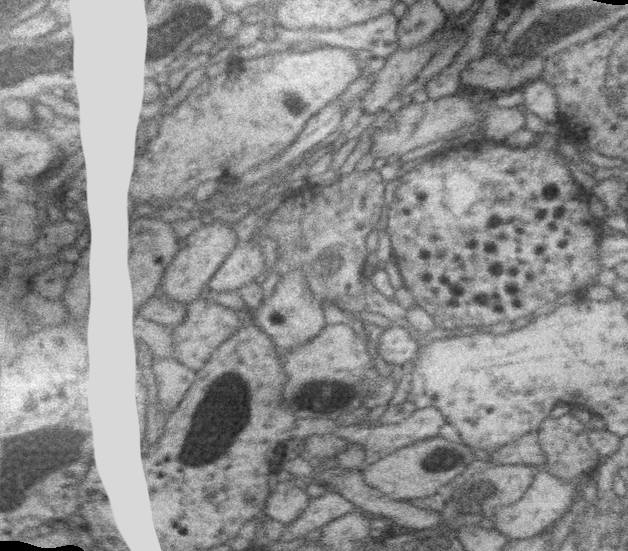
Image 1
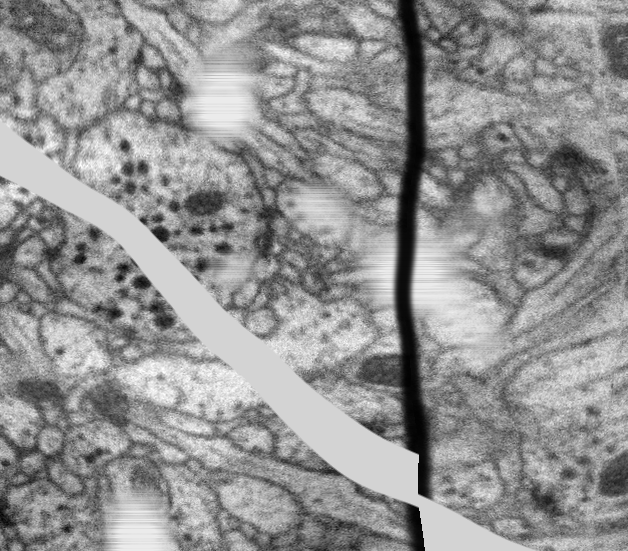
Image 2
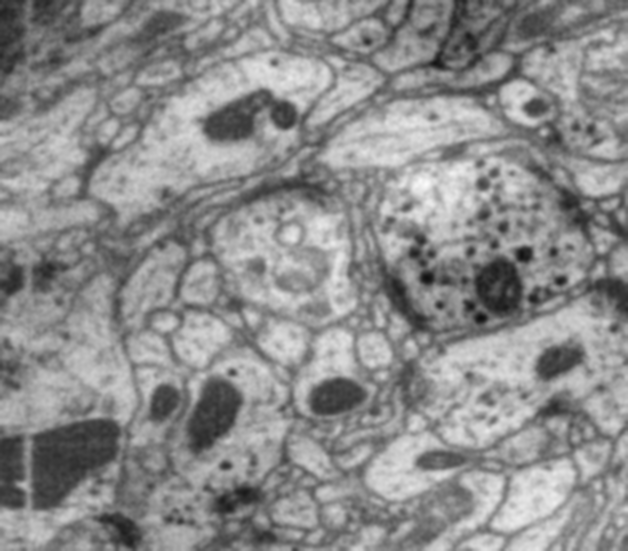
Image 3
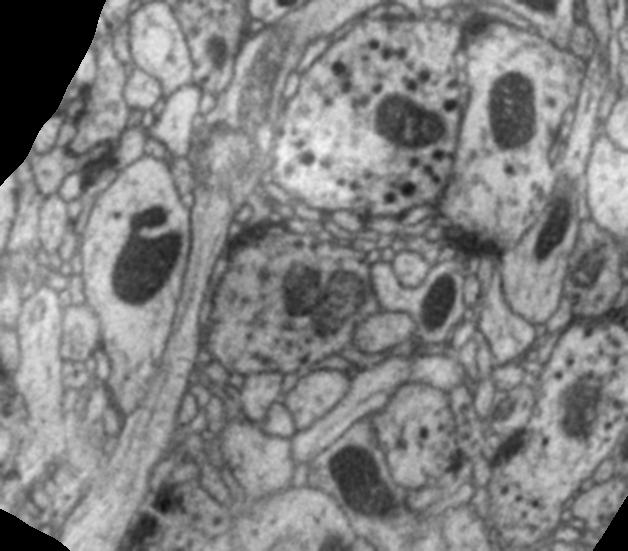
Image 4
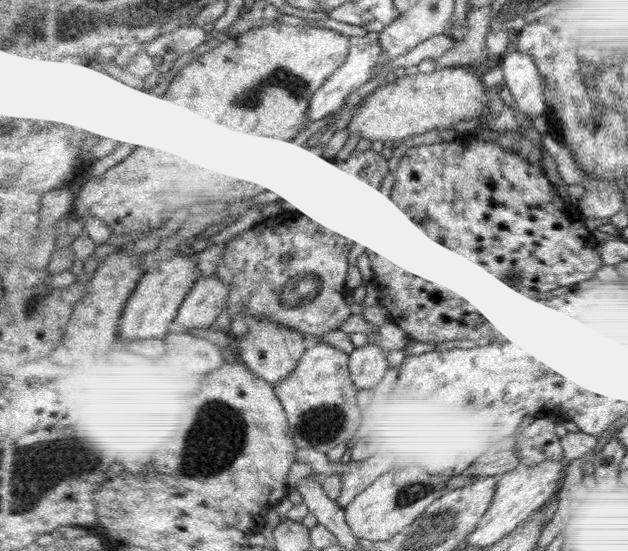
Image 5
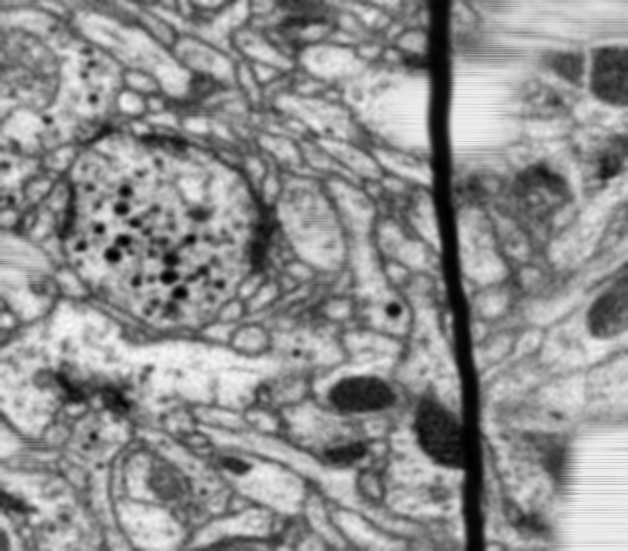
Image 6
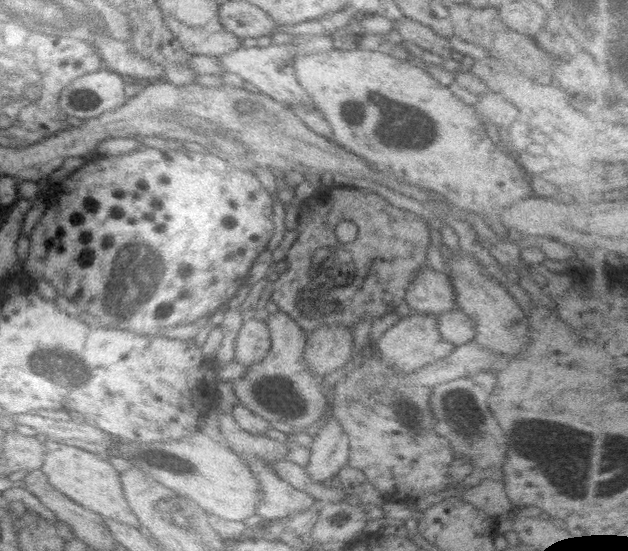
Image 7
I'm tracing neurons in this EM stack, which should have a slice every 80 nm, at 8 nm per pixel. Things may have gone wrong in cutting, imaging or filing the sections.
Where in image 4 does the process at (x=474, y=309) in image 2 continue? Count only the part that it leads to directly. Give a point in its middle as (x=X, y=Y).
(x=314, y=396)

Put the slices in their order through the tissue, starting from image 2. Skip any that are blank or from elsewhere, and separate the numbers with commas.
2, 6, 1, 5, 3, 7, 4

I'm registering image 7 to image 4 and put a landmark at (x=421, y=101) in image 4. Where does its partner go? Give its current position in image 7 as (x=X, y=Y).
(x=110, y=271)

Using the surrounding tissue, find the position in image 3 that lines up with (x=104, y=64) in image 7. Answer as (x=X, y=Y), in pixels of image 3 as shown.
(x=518, y=68)

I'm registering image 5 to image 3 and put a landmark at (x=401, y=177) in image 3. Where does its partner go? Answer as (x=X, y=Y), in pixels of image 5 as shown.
(x=413, y=158)

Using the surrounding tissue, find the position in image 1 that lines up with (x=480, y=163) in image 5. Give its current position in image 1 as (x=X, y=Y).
(x=488, y=166)

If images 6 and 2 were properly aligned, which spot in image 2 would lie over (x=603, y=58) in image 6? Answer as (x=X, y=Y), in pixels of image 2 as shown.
(x=611, y=30)

